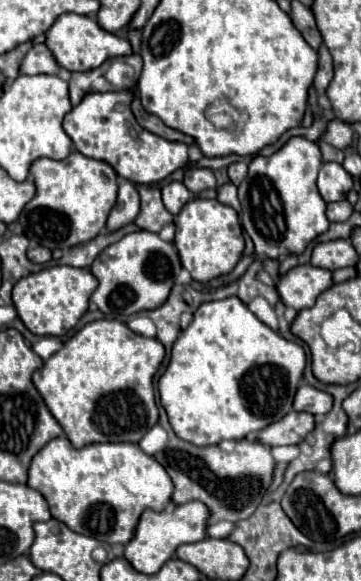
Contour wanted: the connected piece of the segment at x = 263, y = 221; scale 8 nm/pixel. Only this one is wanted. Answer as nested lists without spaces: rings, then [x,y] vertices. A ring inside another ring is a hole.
[[[291,137],[271,157],[255,157],[249,161],[249,175],[239,185],[239,219],[255,243],[257,257],[281,259],[287,255],[301,255],[317,235],[329,229],[329,219],[325,215],[327,203],[315,185],[321,163],[317,143],[303,137]]]

